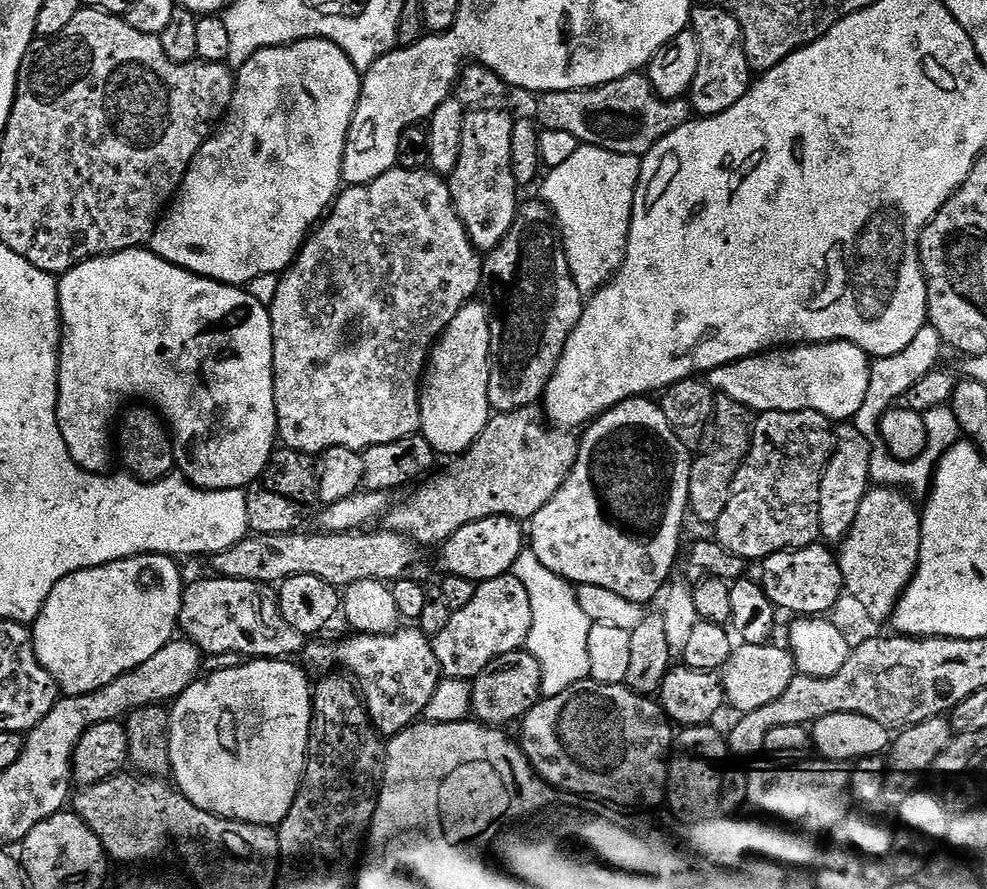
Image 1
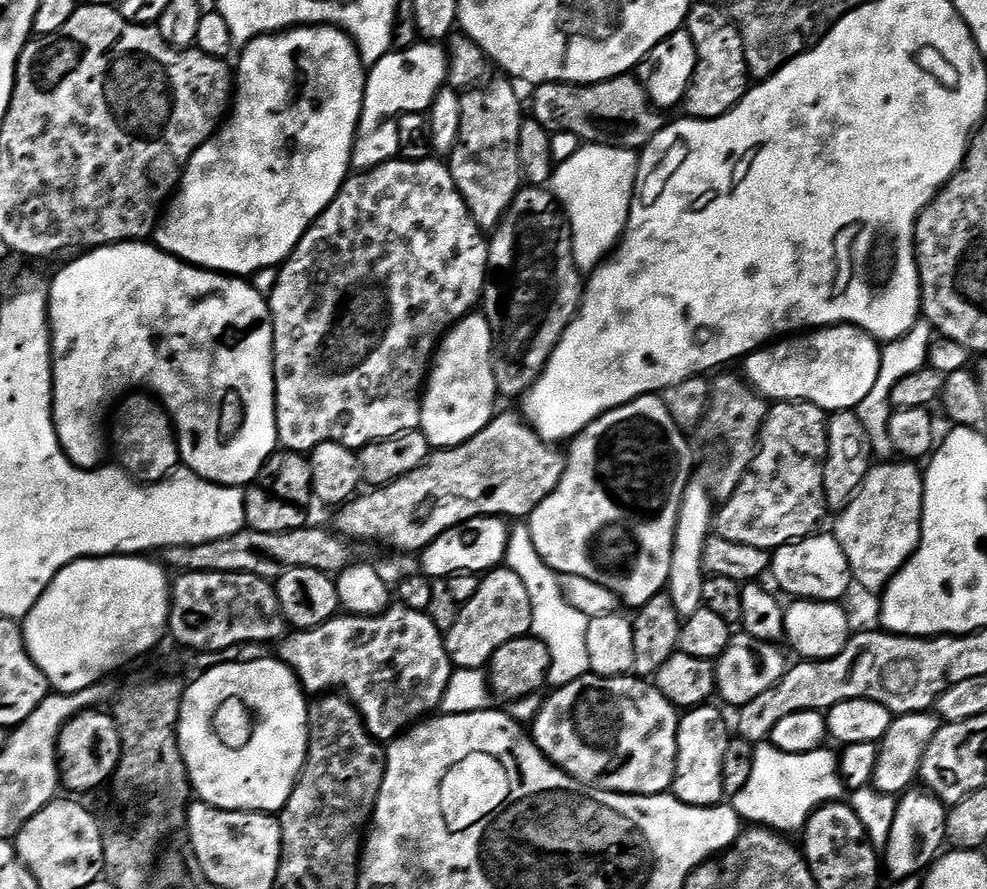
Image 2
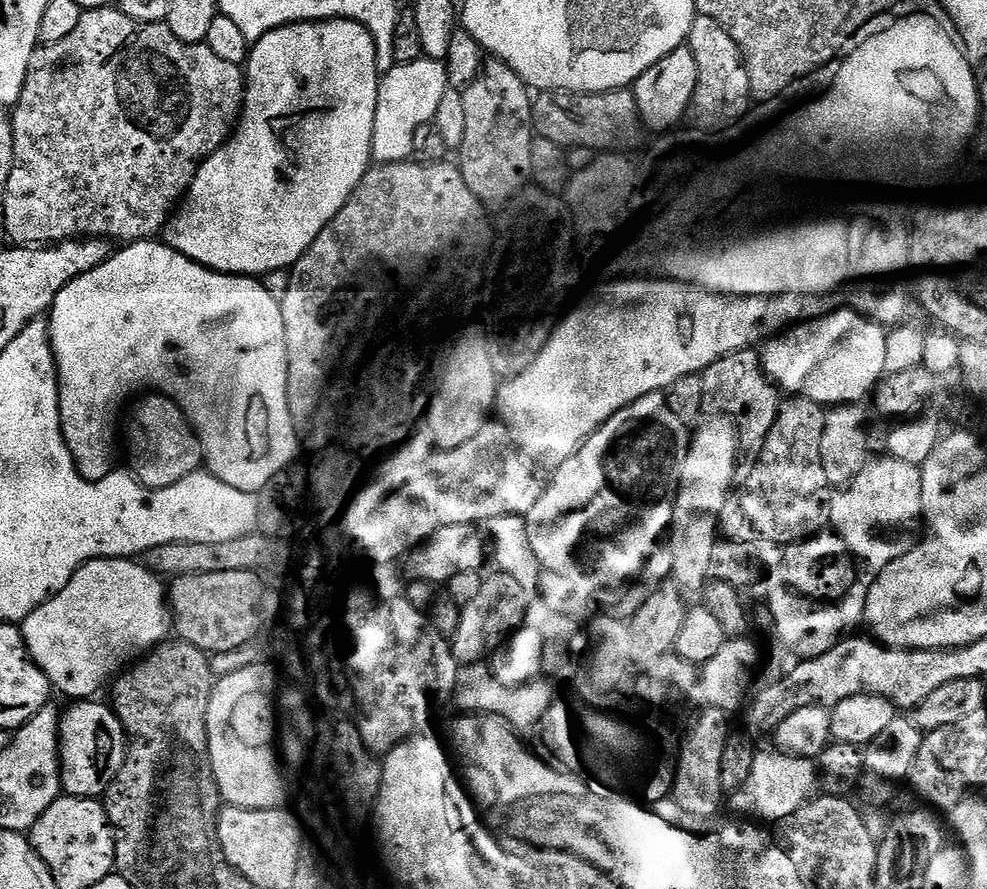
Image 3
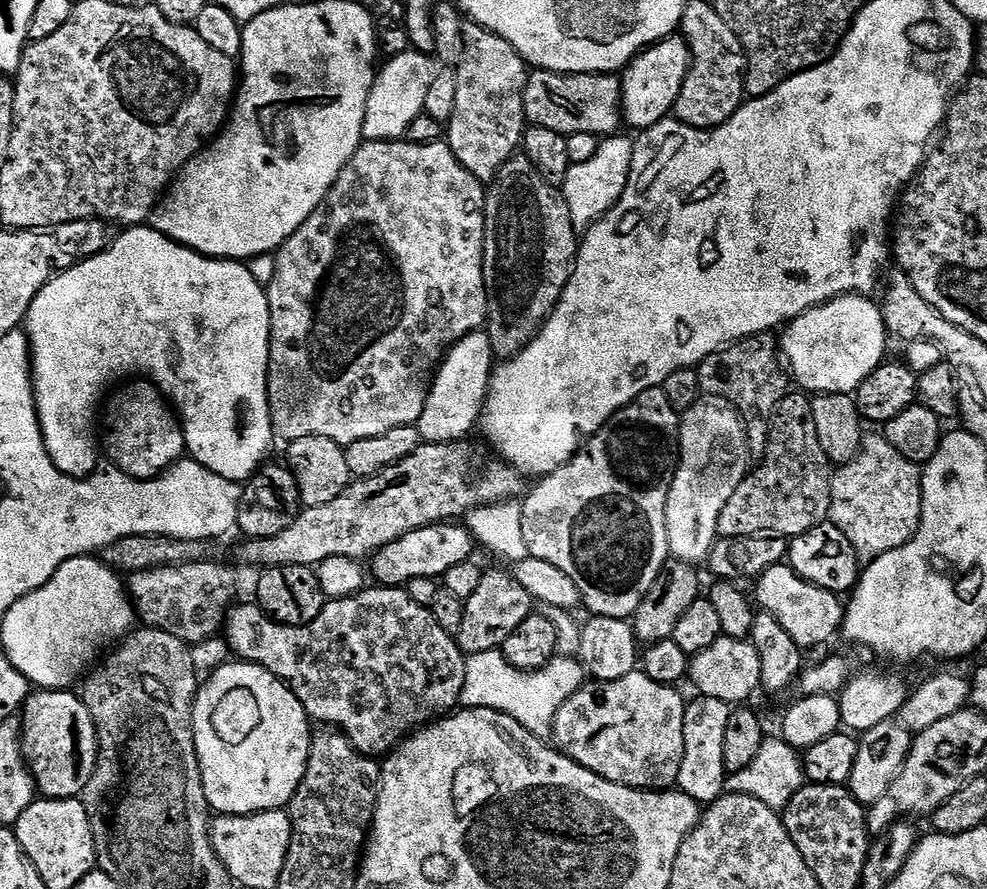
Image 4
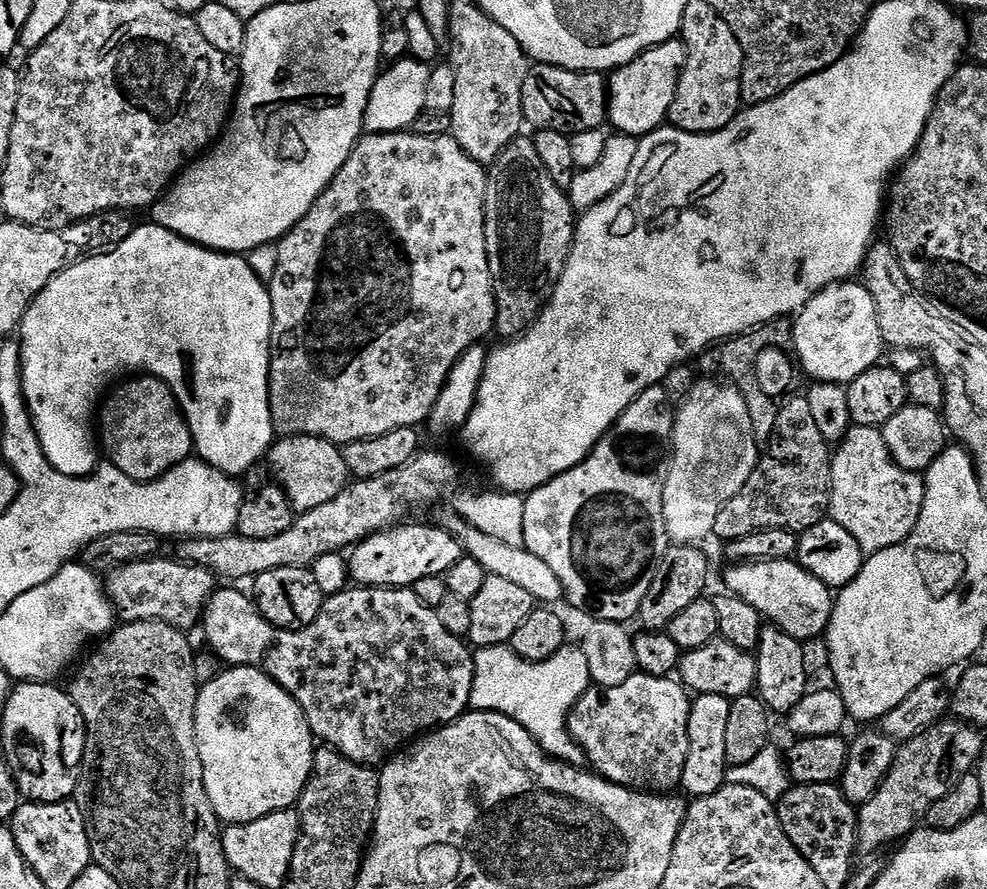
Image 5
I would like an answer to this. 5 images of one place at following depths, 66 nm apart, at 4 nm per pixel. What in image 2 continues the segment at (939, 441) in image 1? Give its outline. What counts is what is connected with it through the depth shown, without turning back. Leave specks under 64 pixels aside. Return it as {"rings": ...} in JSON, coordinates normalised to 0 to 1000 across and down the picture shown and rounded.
{"rings":[[[931,360],[918,377],[897,386],[893,393],[890,426],[884,438],[877,443],[877,448],[865,460],[873,475],[873,479],[876,480],[878,495],[882,502],[883,515],[889,521],[901,521],[906,513],[901,488],[901,471],[906,462],[903,456],[905,436],[914,425],[926,421],[927,416],[939,411],[940,398],[945,385],[946,370],[944,366],[940,361]]]}

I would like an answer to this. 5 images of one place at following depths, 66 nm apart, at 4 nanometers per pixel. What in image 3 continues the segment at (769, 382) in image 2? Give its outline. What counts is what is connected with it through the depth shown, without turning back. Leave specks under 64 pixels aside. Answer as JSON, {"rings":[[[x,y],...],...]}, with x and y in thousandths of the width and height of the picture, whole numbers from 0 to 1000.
{"rings":[[[855,344],[807,363],[793,376],[779,381],[772,391],[772,413],[774,422],[791,442],[803,447],[815,445],[832,457],[871,454],[874,445],[876,449],[897,422],[898,385],[898,373],[893,366],[862,345]]]}

